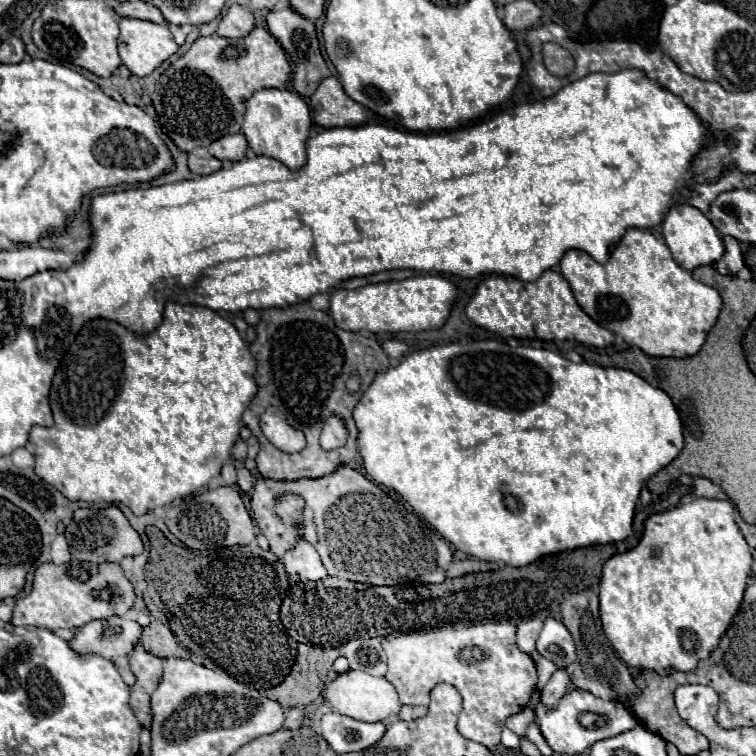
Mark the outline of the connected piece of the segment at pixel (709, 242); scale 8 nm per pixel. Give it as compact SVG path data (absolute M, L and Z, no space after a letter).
M674 204L670 208L670 212L662 224L662 234L664 234L666 246L670 248L676 264L682 266L684 270L694 270L704 264L714 264L724 254L722 236L718 234L718 230L698 208L694 208L690 204Z

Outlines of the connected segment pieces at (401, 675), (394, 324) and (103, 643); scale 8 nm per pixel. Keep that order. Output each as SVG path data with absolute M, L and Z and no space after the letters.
M488 620L488 622L470 624L470 626L446 624L440 628L408 632L408 634L396 632L396 634L386 636L382 640L382 646L384 646L386 656L388 656L386 680L396 688L402 704L428 706L430 690L438 682L452 684L464 700L464 708L460 712L460 722L458 722L460 734L464 738L480 742L488 748L500 744L500 732L504 728L504 720L512 714L522 712L528 706L528 700L530 700L530 696L536 688L536 682L538 682L534 660L516 648L516 628L510 622Z
M440 274L412 276L400 282L368 284L356 290L334 290L330 296L330 314L342 330L368 332L422 332L442 328L450 316L456 286Z
M112 616L112 618L106 618L106 620L92 620L88 622L86 626L78 628L72 636L72 640L68 642L72 646L72 650L76 650L78 654L100 654L102 658L108 658L110 662L114 662L116 670L120 672L122 680L132 686L136 682L130 666L128 666L128 660L130 660L130 652L134 650L134 646L138 644L138 638L142 634L142 628L138 622L130 620L130 618L120 618L120 616Z

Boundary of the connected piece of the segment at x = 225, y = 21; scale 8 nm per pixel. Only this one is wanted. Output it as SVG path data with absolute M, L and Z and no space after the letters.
M234 4L228 8L228 12L222 16L218 34L226 38L242 38L254 28L254 16L246 8Z

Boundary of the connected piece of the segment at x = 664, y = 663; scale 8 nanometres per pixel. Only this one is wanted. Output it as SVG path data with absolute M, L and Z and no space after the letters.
M696 498L684 506L654 514L644 524L640 544L624 554L614 554L604 564L600 580L600 620L604 634L628 666L654 670L660 676L668 676L672 670L692 672L700 660L710 658L736 616L750 566L752 554L734 522L734 506L728 500Z

